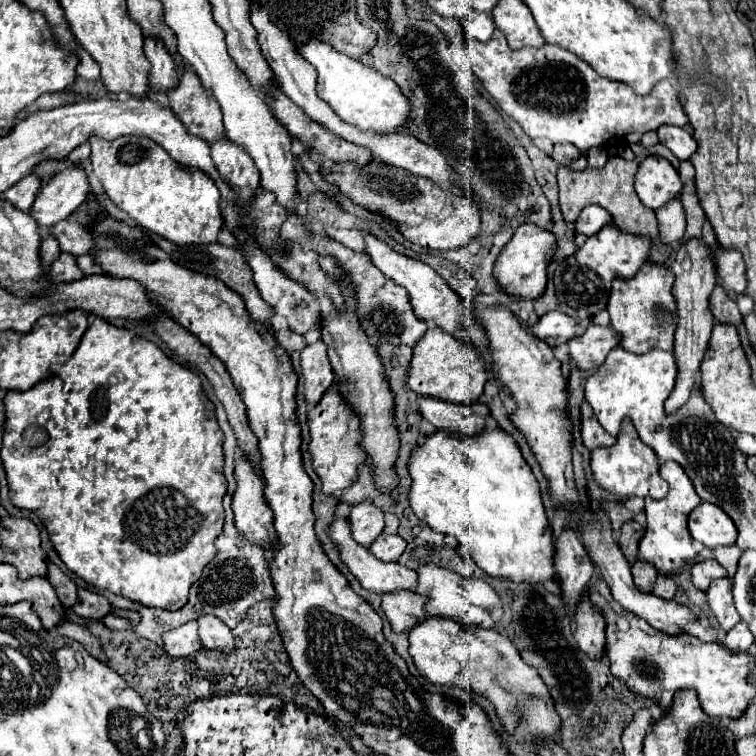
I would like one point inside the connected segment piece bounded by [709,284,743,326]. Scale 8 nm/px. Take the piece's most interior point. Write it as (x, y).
(724, 309)

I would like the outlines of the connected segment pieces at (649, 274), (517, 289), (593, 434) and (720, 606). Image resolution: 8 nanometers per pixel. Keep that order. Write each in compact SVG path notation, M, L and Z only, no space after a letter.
M647 262L639 274L631 280L617 278L613 282L611 298L609 298L609 314L611 314L611 328L621 334L621 346L633 354L647 354L653 348L659 350L673 350L673 332L675 332L675 298L671 294L673 274L669 268L655 266Z
M535 224L519 226L511 242L505 246L495 262L495 278L499 280L501 288L505 288L507 294L525 300L535 300L537 296L541 296L547 284L547 264L555 254L555 242L555 234L545 228L539 228Z
M587 402L581 404L581 436L583 436L583 444L589 450L607 448L607 446L615 444L615 438L601 428L601 424L597 422L597 418L595 418L591 406L587 406Z
M719 578L711 582L707 588L707 602L711 612L715 614L719 626L729 632L741 618L733 606L733 594L731 594L731 580L729 578Z

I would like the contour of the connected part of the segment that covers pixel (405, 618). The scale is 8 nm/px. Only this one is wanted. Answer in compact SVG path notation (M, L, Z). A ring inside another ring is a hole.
M393 592L393 594L383 594L383 612L389 618L391 626L395 632L403 634L409 632L411 628L417 626L417 622L427 620L429 614L425 610L425 602L421 594L413 592Z

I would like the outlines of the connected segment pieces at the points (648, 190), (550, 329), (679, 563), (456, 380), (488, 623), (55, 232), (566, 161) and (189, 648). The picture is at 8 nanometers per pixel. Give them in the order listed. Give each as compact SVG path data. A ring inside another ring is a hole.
M647 156L635 176L635 192L639 200L657 210L665 206L671 198L677 198L683 188L683 182L675 168L661 156Z
M553 310L547 312L539 318L539 322L531 328L531 332L537 338L543 338L543 342L547 342L549 346L559 346L565 344L569 338L577 336L577 320L565 312Z
M665 462L661 466L661 478L669 484L669 492L663 500L645 498L645 514L647 514L647 530L639 544L639 556L645 562L651 562L661 574L673 576L677 570L681 570L687 562L693 562L697 552L691 546L691 534L687 530L687 516L693 508L701 504L701 498L697 496L691 480L683 472L683 468L677 462Z
M427 330L425 336L413 348L413 360L409 364L409 386L417 394L443 398L449 402L471 404L477 402L483 394L485 382L487 368L481 362L475 348L469 342L459 340L453 334L447 334L445 330Z
M471 606L471 610L463 616L463 622L469 626L479 626L479 628L493 628L493 624L495 624L491 620L489 612L483 608L477 608L477 606Z
M63 220L63 222L59 222L59 226L49 228L45 232L45 236L55 236L61 246L61 252L69 252L73 256L87 254L93 248L93 238L91 238L89 230L77 222Z
M555 144L551 158L555 162L559 162L561 166L569 166L573 160L581 158L581 150L575 148L575 146L571 146L571 144Z
M195 620L167 632L163 636L163 640L165 640L165 652L169 652L175 658L189 658L189 656L205 650L203 644L199 642Z

